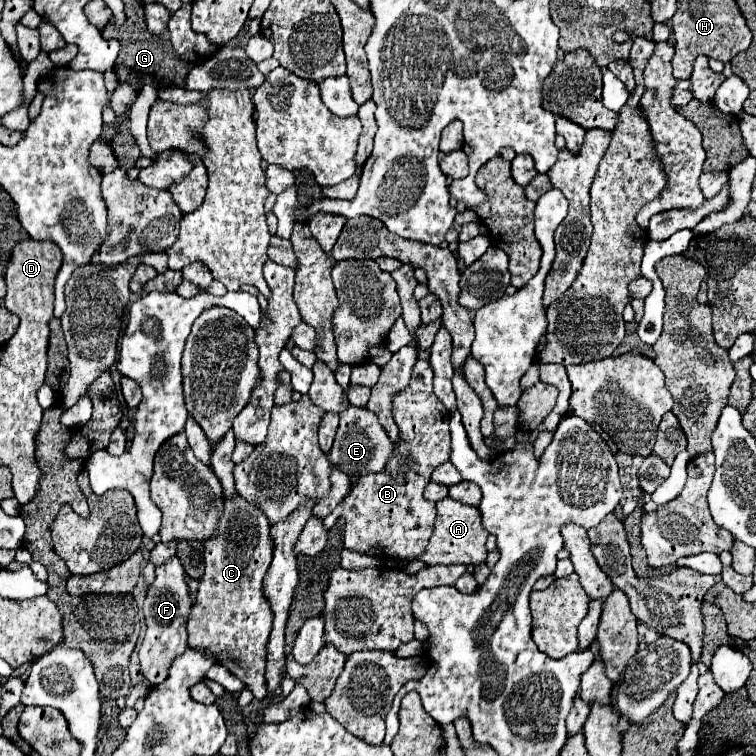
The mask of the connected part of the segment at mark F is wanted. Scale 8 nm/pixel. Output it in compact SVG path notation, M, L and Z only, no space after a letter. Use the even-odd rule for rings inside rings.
M173 556L171 560L155 568L155 580L147 588L143 612L145 612L147 632L139 650L139 662L141 662L143 676L155 686L167 678L167 670L171 668L171 662L175 660L175 656L187 650L185 622L191 612L191 598L185 582L185 570L177 556Z

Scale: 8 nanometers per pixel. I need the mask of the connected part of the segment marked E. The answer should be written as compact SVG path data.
M349 404L347 410L341 412L339 419L337 438L331 450L331 464L353 478L359 478L371 472L381 472L393 452L393 442L389 440L387 432L379 424L377 416L371 414L367 408L355 408Z

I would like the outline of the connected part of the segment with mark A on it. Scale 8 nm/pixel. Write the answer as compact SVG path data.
M443 498L436 503L435 528L431 534L431 540L425 548L425 552L419 556L421 562L427 566L431 564L465 564L465 566L475 566L479 562L485 562L487 558L487 530L481 526L481 514L473 506L465 506L453 498Z

